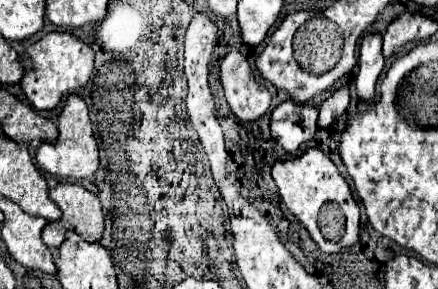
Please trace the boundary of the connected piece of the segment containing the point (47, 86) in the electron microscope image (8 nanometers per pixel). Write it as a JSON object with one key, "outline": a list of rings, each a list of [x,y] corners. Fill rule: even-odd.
{"outline":[[[50,31],[18,57],[24,65],[20,87],[36,109],[54,109],[62,97],[84,87],[94,69],[94,51],[70,31]]]}

